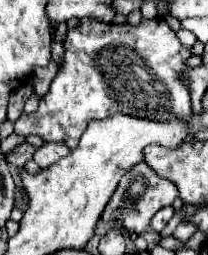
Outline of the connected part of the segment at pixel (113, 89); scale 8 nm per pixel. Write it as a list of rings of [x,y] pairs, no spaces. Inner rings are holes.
[[[82,18],[80,24],[72,30],[68,30],[66,42],[64,42],[64,62],[60,70],[56,72],[50,90],[40,98],[40,106],[32,114],[22,114],[16,124],[16,134],[30,136],[36,134],[46,142],[64,142],[70,148],[76,148],[80,134],[86,130],[88,122],[92,118],[106,118],[110,114],[122,112],[138,118],[148,120],[170,120],[174,116],[188,118],[192,114],[190,108],[190,94],[180,78],[180,72],[186,70],[184,60],[192,56],[190,48],[180,44],[174,30],[164,20],[146,20],[138,26],[132,26],[128,22],[124,24],[104,24],[96,18]],[[140,58],[148,70],[156,74],[156,78],[140,78]]]

